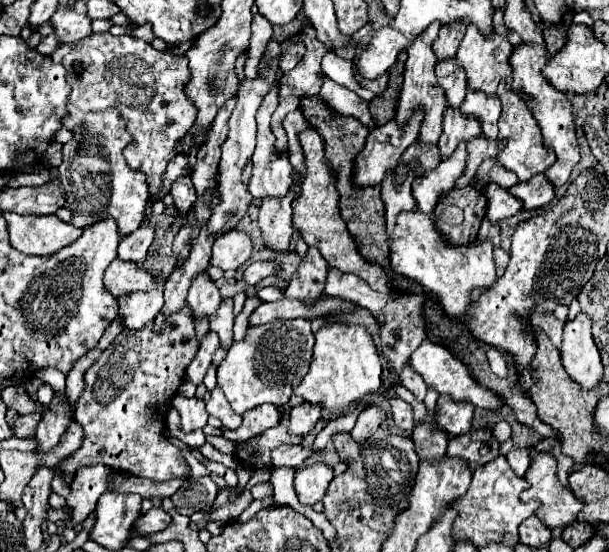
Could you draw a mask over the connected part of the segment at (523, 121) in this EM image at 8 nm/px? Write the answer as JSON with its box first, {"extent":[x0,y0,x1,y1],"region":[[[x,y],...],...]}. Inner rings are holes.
{"extent":[496,85,556,181],"region":[[[498,85],[498,97],[502,101],[502,115],[498,121],[498,127],[500,127],[498,139],[504,141],[504,149],[498,153],[496,161],[502,167],[516,173],[518,181],[528,181],[536,173],[544,173],[550,165],[554,165],[556,155],[544,147],[540,127],[538,127],[534,115],[530,113],[530,109],[526,107],[526,103],[514,91],[508,91],[504,85]]]}

